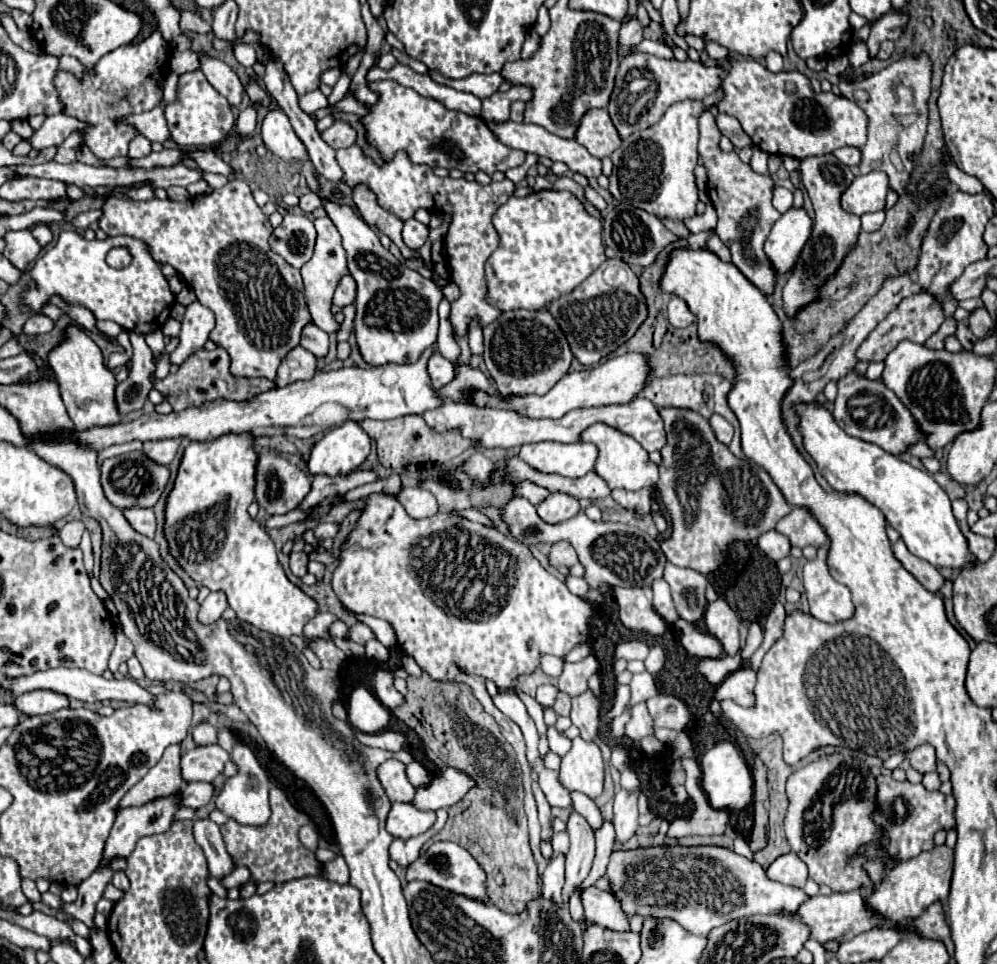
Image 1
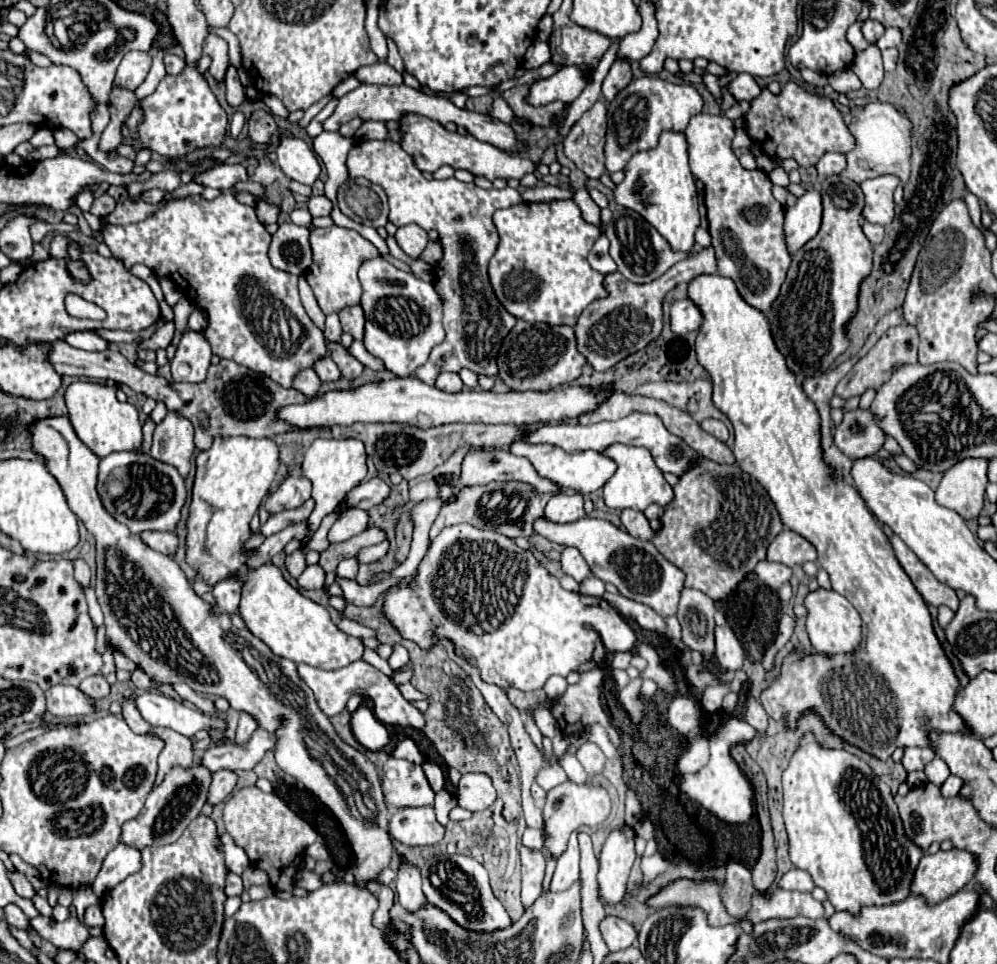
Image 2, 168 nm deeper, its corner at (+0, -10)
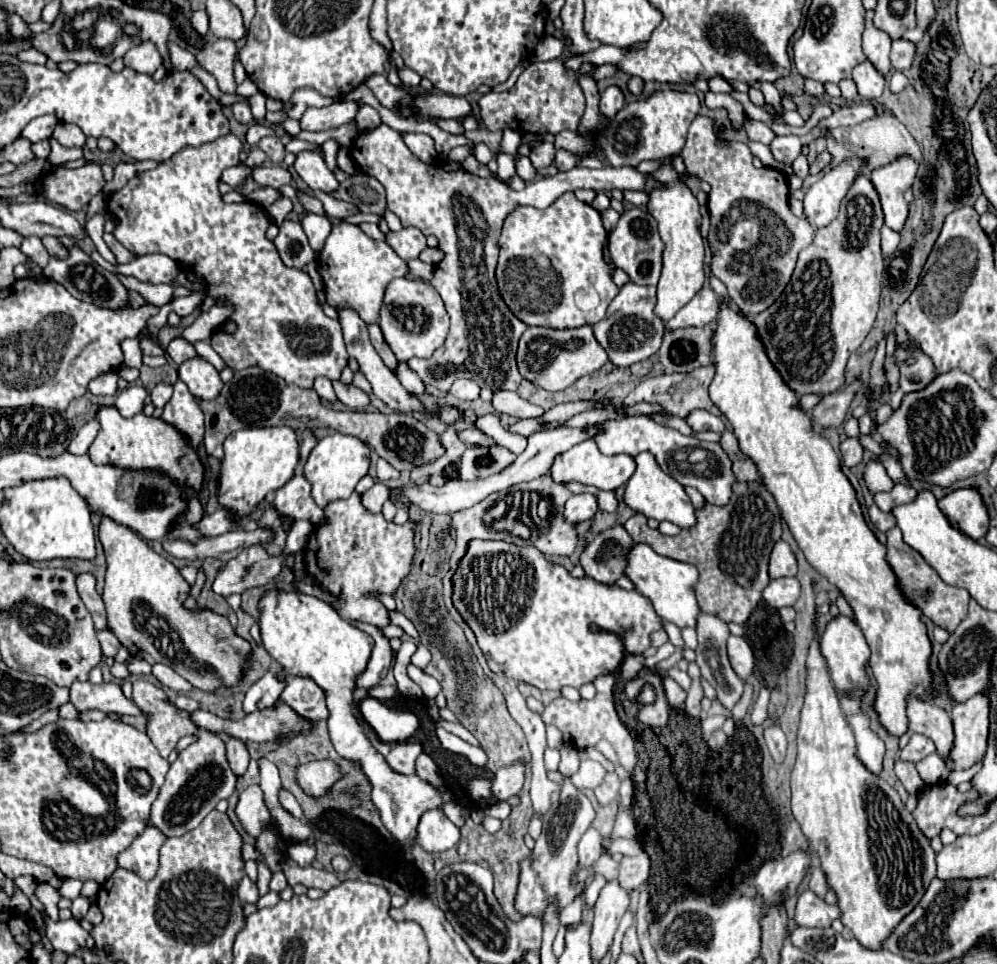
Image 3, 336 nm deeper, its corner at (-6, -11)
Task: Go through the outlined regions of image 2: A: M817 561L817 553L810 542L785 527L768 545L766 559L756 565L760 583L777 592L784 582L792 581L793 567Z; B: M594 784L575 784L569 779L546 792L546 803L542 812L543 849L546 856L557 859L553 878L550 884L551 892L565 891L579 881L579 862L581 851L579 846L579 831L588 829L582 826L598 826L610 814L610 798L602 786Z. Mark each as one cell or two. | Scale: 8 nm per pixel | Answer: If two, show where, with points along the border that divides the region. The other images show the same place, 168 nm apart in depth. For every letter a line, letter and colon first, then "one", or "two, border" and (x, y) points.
A: two, border (765, 560), (776, 561), (788, 565), (792, 569)
B: two, border (578, 831), (576, 830), (569, 837), (564, 852), (556, 858)

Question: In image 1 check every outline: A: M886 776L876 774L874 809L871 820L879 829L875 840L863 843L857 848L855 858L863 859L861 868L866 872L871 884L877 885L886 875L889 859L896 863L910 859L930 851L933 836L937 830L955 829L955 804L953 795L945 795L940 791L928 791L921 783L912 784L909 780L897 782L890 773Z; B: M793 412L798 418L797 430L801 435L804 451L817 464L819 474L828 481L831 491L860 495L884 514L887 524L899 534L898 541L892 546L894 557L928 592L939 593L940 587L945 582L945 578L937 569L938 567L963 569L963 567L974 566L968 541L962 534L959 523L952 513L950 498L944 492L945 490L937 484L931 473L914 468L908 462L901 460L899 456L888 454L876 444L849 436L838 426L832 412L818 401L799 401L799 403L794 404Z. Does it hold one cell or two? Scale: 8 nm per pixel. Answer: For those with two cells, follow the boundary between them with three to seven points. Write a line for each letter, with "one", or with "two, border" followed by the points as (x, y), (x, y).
A: one
B: two, border (899, 539), (912, 553), (926, 559), (937, 567)

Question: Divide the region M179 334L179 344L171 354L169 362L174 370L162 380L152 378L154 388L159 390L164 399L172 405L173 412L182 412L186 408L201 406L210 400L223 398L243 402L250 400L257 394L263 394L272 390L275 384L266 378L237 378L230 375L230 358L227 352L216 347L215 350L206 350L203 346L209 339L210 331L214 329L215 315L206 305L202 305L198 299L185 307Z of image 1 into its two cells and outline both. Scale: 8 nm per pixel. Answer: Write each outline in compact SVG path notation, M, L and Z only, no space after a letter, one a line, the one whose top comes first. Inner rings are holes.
M198 299L185 307L179 334L179 344L171 354L169 362L172 367L184 363L196 350L201 350L209 339L210 331L214 329L215 315Z
M203 347L201 350L190 353L187 360L176 366L166 378L157 380L153 377L152 381L154 388L159 390L164 399L172 405L173 412L182 412L186 408L201 406L217 398L243 402L275 387L274 382L266 378L250 379L231 376L229 366L230 358L224 349L216 347L215 350L209 351Z

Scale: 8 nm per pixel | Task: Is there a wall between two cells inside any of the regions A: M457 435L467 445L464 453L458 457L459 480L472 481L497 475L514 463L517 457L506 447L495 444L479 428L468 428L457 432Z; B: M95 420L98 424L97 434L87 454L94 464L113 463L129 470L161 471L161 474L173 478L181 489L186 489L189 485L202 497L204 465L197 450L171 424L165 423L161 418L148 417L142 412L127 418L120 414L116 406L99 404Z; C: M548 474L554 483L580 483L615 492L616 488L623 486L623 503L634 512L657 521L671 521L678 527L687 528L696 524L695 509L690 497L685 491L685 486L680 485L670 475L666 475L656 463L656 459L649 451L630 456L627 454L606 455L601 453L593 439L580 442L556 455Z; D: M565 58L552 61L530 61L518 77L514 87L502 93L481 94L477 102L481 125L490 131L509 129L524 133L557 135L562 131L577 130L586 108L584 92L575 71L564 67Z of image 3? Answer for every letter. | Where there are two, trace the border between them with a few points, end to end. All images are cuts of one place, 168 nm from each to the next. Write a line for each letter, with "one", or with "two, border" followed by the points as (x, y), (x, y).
A: two, border (494, 444), (489, 446), (467, 446)
B: one
C: two, border (633, 456), (635, 468), (624, 486)
D: one

